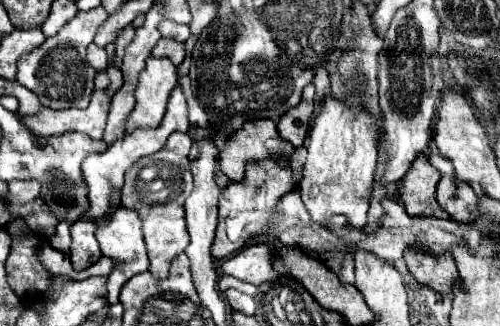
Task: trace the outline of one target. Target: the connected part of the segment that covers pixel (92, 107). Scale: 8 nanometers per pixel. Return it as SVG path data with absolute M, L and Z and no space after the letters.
M94 91L86 109L62 109L54 111L44 107L38 115L26 117L26 125L44 137L62 135L68 131L80 131L100 141L110 109L110 95L106 91Z

